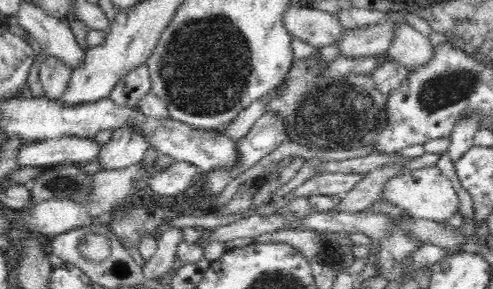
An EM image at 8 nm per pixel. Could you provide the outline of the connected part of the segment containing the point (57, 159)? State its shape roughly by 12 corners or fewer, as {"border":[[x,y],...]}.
{"border":[[64,137],[23,144],[20,167],[100,162],[104,143]]}

